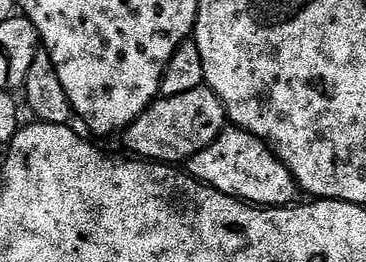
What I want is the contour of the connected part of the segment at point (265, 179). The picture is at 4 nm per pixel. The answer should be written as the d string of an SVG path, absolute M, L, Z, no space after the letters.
M233 126L223 128L222 133L206 148L185 161L184 168L201 184L206 184L229 196L237 196L238 199L255 206L290 206L295 203L294 195L299 195L300 192L298 185L294 182L294 176L263 141L259 140L257 136L253 136L252 133L244 132Z

